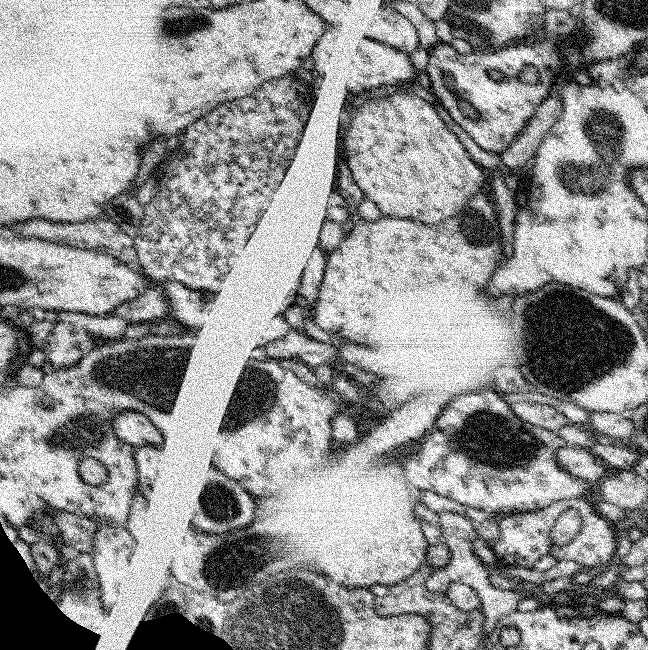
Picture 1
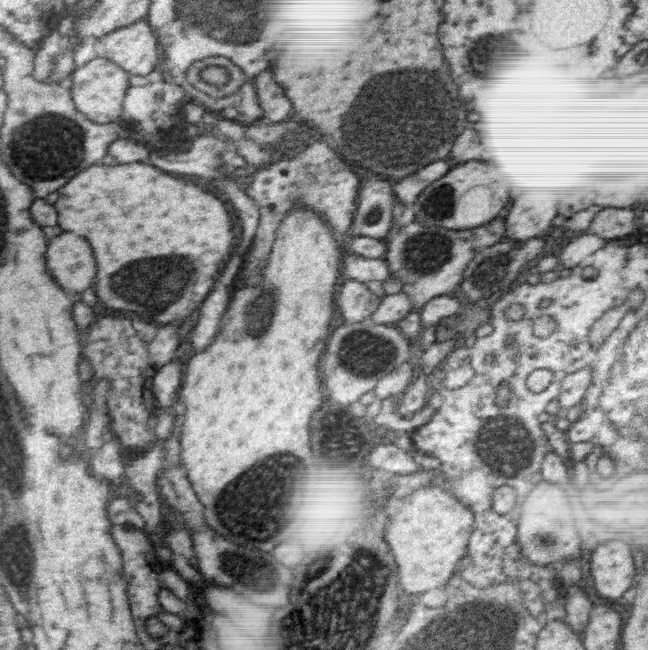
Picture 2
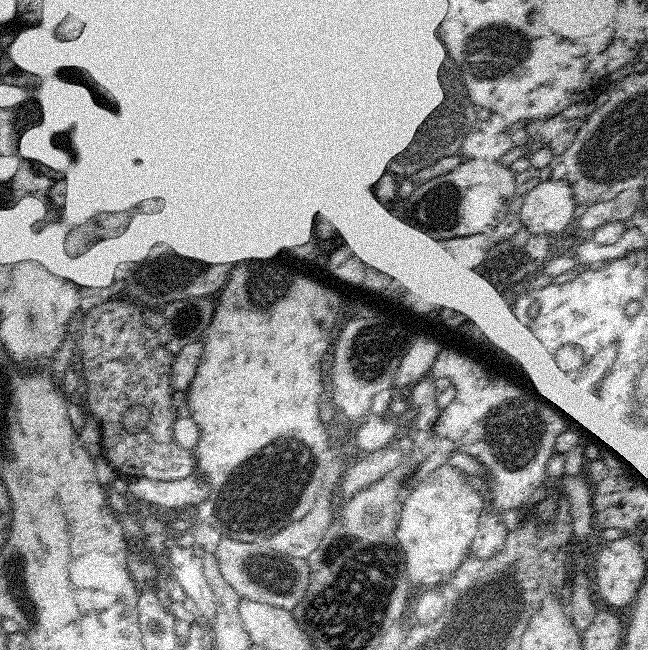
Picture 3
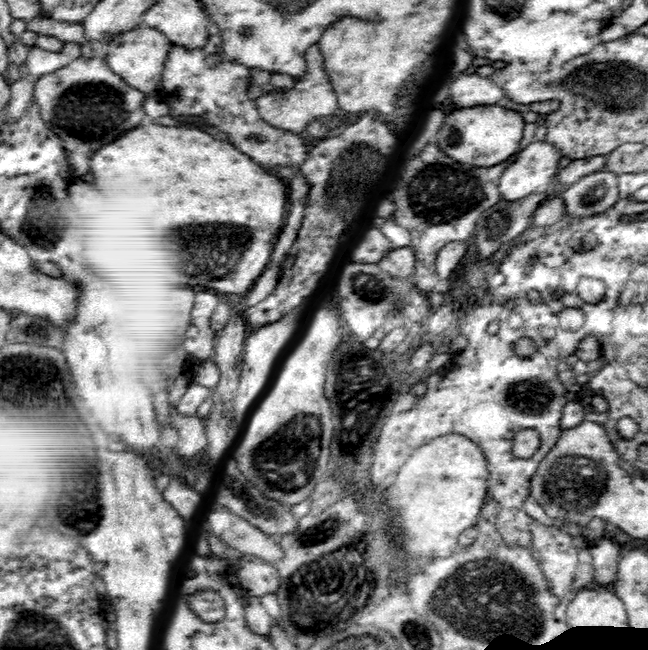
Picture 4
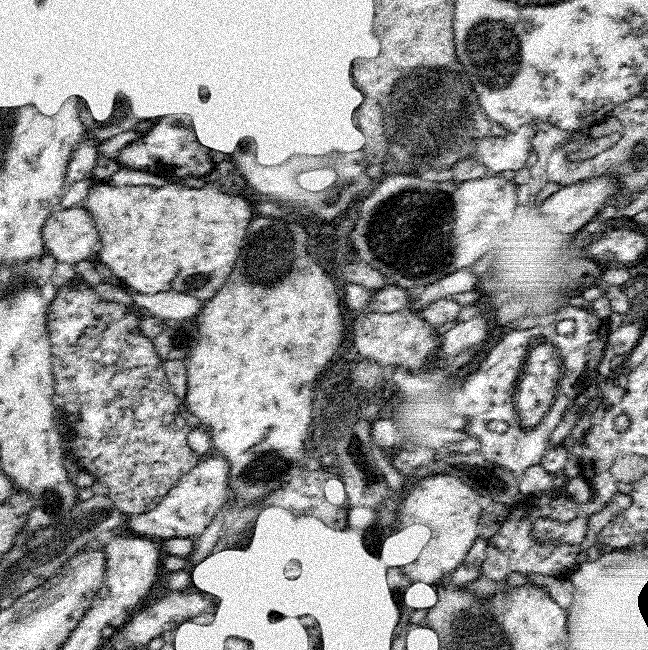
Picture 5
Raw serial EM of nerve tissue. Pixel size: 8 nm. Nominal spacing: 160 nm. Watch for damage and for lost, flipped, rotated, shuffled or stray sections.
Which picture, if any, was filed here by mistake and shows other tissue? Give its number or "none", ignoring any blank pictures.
none

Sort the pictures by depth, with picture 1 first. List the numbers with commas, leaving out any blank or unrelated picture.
1, 5, 3, 2, 4

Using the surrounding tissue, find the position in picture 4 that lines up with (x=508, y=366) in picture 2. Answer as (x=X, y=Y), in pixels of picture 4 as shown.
(x=534, y=306)

